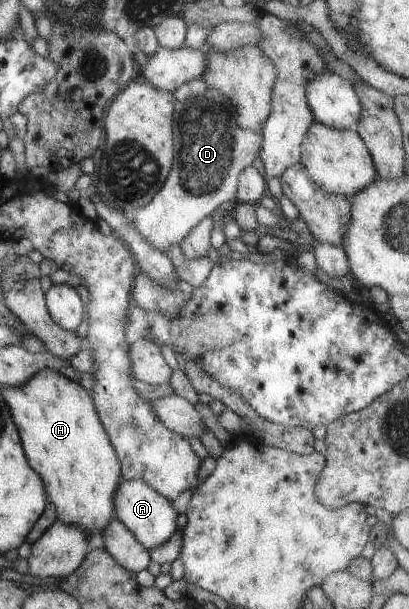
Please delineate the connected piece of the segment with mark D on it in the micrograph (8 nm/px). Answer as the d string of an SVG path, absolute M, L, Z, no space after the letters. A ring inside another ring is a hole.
M207 86L202 96L194 96L192 99L176 100L174 106L174 164L170 169L164 186L156 193L156 196L145 206L139 208L131 218L136 230L152 244L156 250L166 253L166 250L174 244L180 244L190 230L208 215L212 215L221 204L230 202L236 198L239 174L246 166L253 164L262 148L262 131L240 128L235 121L237 108L222 92Z

